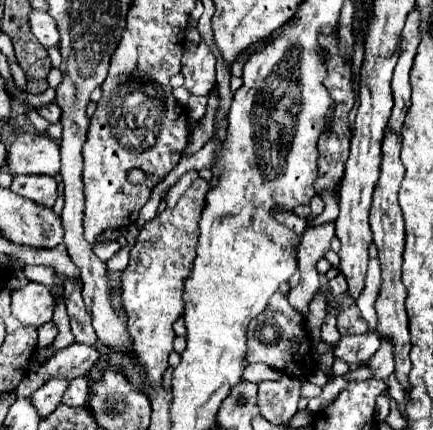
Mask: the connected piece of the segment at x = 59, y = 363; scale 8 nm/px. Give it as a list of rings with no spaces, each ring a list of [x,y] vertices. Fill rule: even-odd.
[[[70,344],[62,350],[58,350],[44,366],[50,378],[66,378],[66,380],[74,380],[74,378],[82,378],[86,376],[92,366],[98,360],[98,352],[92,346],[84,346],[84,344]]]

